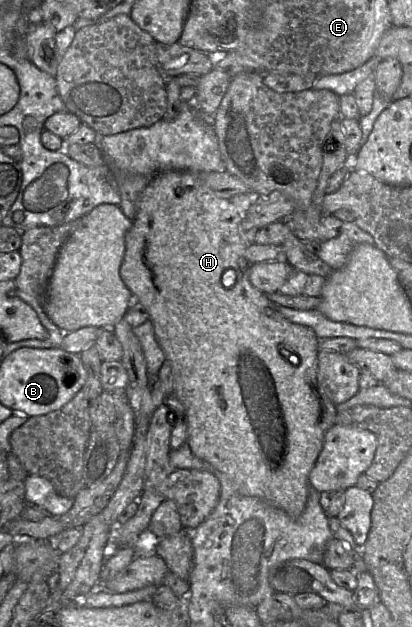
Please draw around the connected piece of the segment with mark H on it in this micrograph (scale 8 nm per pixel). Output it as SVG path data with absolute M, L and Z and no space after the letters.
M167 170L154 174L141 193L132 226L125 235L125 253L120 275L133 294L148 311L154 325L155 336L174 374L174 394L185 407L187 443L193 454L225 473L236 490L244 496L258 498L298 518L305 509L309 493L309 474L323 448L326 432L336 425L336 406L319 388L317 382L319 341L313 329L293 323L285 318L268 295L255 288L250 281L251 264L246 258L247 244L240 235L245 216L235 205L200 183L195 173L186 170Z

